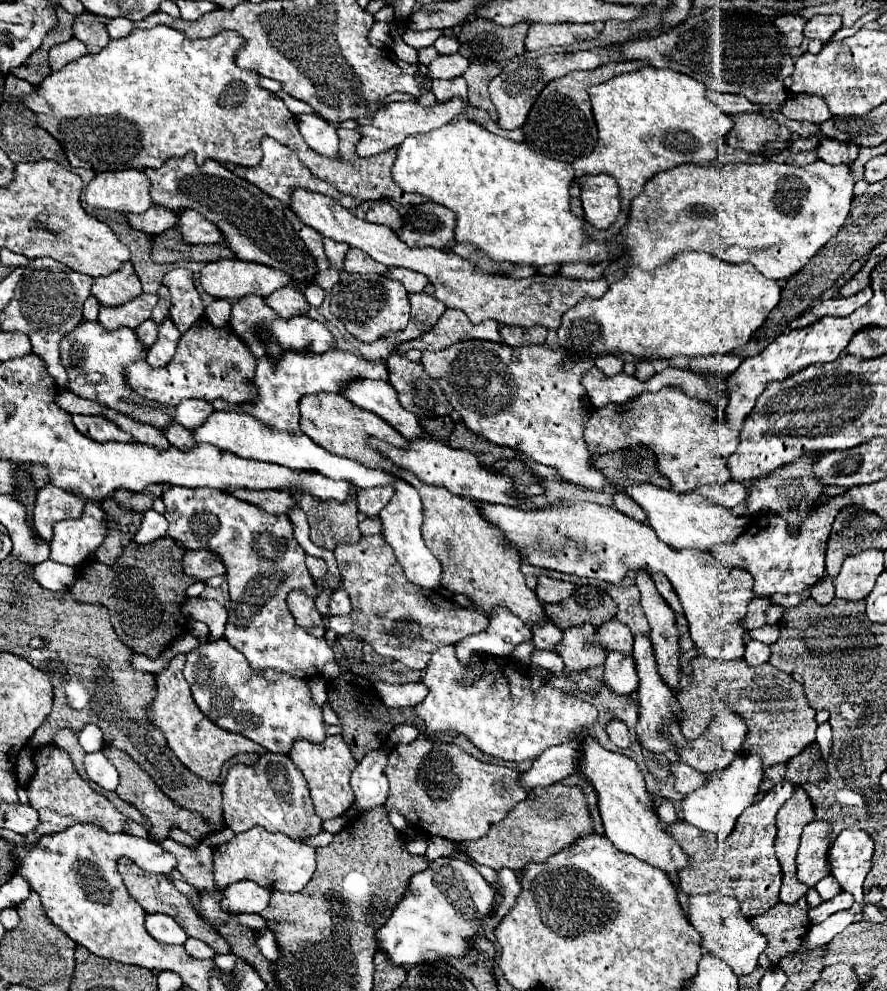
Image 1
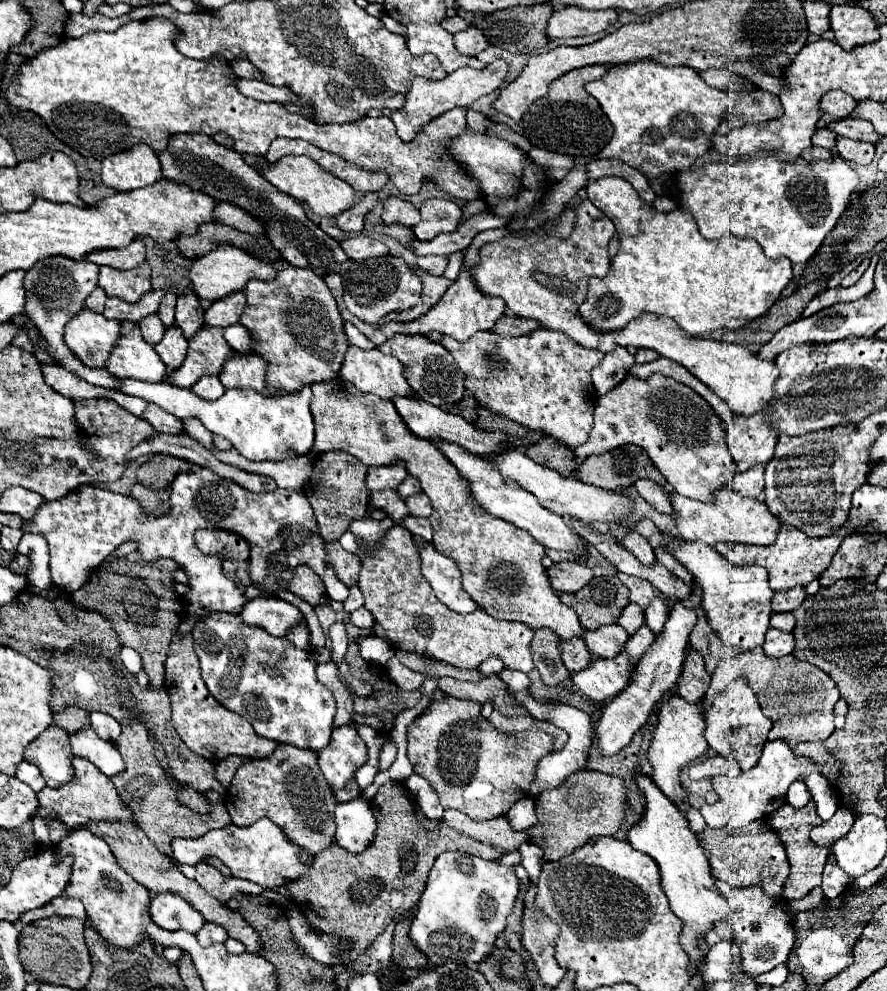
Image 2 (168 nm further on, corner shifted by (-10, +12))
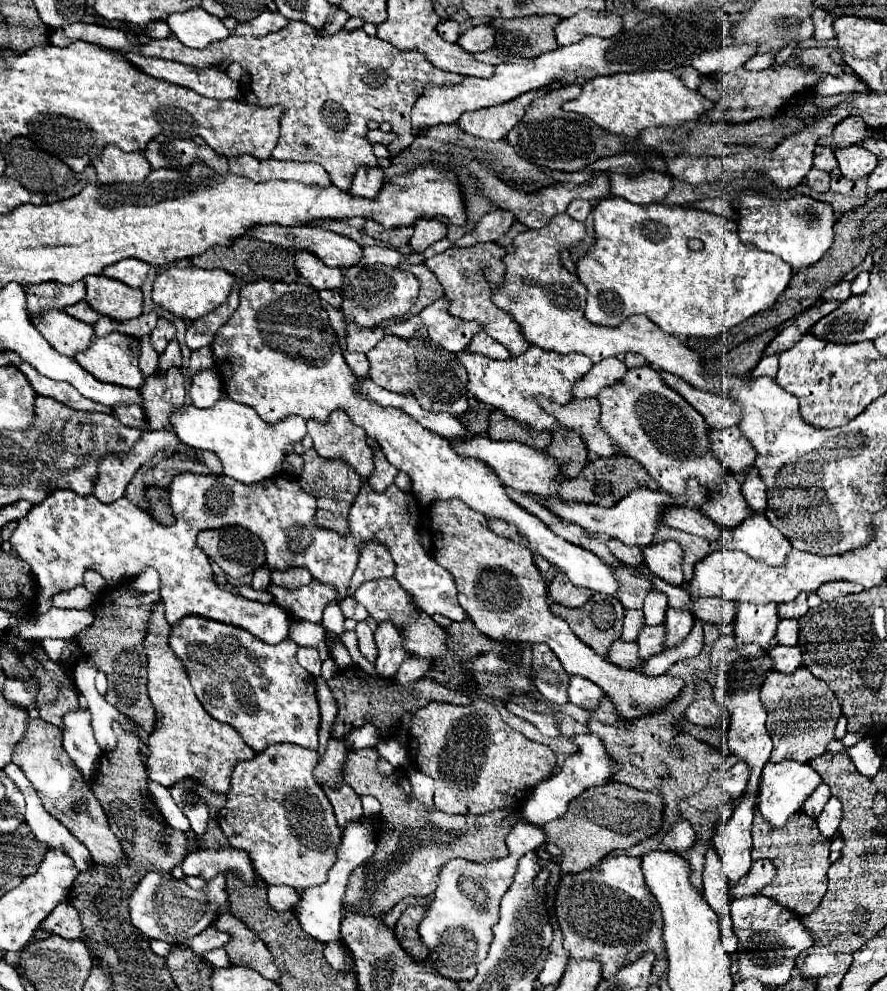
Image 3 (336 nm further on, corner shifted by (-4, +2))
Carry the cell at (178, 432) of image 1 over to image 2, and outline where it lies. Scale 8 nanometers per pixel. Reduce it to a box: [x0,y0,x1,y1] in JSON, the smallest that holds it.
[142,405,182,435]

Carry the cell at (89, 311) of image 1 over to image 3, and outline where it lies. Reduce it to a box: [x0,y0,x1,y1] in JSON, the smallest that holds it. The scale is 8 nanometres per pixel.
[64,301,100,325]

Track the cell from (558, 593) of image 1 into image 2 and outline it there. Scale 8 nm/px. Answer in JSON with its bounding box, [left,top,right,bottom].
[548,561,594,593]

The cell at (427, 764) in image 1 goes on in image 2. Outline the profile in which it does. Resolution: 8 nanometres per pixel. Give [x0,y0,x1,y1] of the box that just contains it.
[408,697,554,821]

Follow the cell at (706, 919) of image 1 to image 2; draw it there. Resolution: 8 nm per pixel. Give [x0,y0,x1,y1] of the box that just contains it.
[716,885,796,975]

